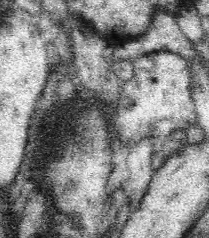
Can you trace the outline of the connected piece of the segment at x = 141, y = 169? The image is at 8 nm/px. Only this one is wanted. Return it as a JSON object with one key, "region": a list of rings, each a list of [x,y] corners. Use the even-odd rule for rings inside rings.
{"region":[[[150,137],[142,139],[130,149],[127,158],[129,179],[120,187],[127,197],[126,200],[131,201],[133,208],[130,210],[134,210],[140,204],[140,200],[146,195],[146,190],[154,177],[155,173],[152,168],[154,154]]]}

